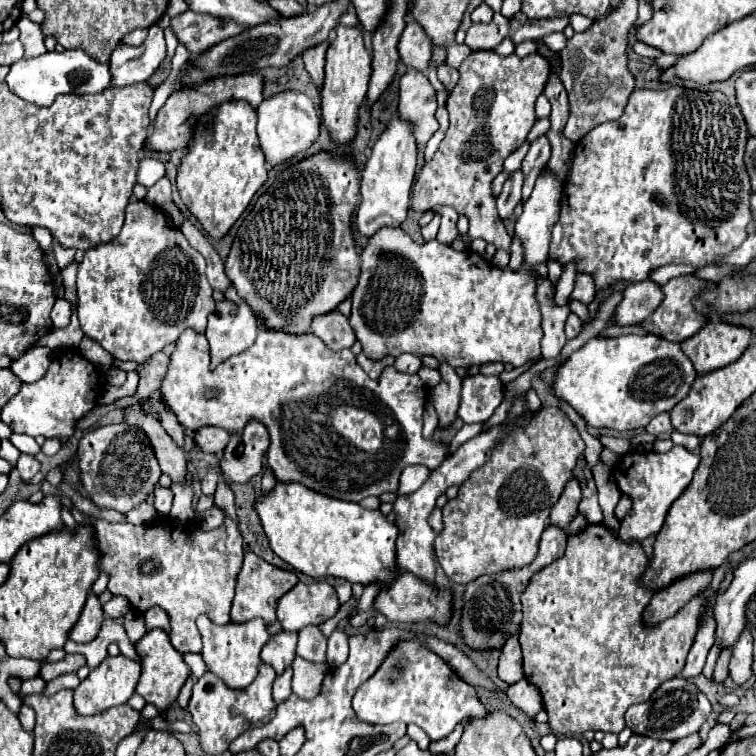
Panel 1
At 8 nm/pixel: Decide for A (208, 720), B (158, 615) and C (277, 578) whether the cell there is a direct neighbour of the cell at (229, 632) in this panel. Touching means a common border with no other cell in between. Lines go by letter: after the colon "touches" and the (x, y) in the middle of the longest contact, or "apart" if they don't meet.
A: touches (232, 687)
B: apart
C: touches (249, 620)

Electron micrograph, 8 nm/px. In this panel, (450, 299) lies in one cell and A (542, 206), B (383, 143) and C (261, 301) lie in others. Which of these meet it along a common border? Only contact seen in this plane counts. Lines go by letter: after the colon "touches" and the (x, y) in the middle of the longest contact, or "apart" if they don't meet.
A: touches (534, 267)
B: touches (382, 227)
C: touches (359, 274)

